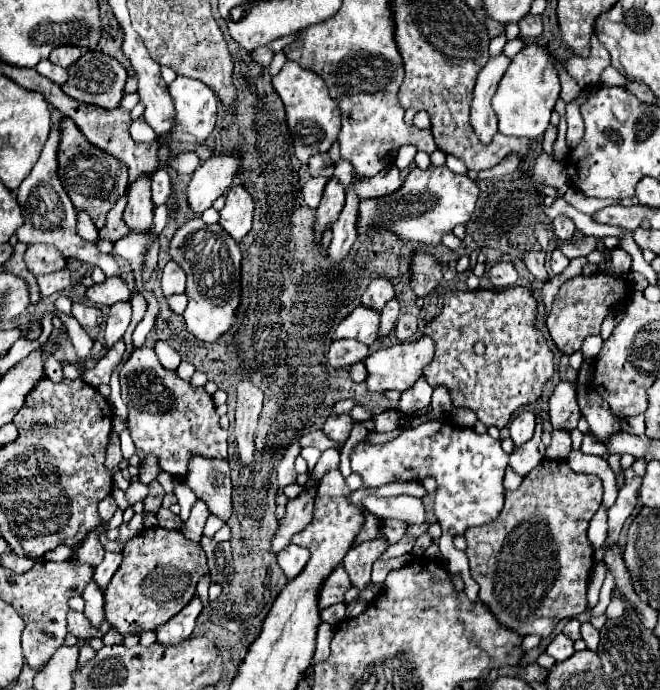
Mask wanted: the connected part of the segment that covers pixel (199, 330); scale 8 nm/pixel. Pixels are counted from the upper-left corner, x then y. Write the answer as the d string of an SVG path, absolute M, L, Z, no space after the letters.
M201 218L187 220L169 242L167 254L187 274L187 298L189 304L183 312L187 330L199 338L213 342L221 334L229 332L235 324L235 312L239 306L239 274L241 274L241 250L219 224L205 224Z

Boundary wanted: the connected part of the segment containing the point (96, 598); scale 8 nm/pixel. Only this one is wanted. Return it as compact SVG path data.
M89 580L89 584L83 590L83 598L85 598L85 610L83 610L85 618L89 620L89 624L93 628L99 628L103 622L103 592L101 592L101 588L93 580Z

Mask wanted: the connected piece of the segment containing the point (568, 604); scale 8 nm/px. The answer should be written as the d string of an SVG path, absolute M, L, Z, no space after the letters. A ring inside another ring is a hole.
M543 460L531 470L521 486L507 492L505 506L495 522L489 526L477 526L465 532L467 558L471 566L471 578L479 584L479 600L499 620L501 626L517 632L519 636L535 634L547 638L555 624L563 618L575 618L587 608L587 586L593 570L593 548L587 540L587 526L603 500L603 482L595 474L577 474L565 460ZM479 542L493 546L489 558L477 556L475 548Z

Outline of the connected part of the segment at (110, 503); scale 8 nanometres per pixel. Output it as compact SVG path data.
M107 496L107 498L99 504L99 516L101 516L101 520L103 520L103 522L109 522L111 516L113 516L113 512L115 512L115 508L117 508L117 502L113 500L113 496Z

